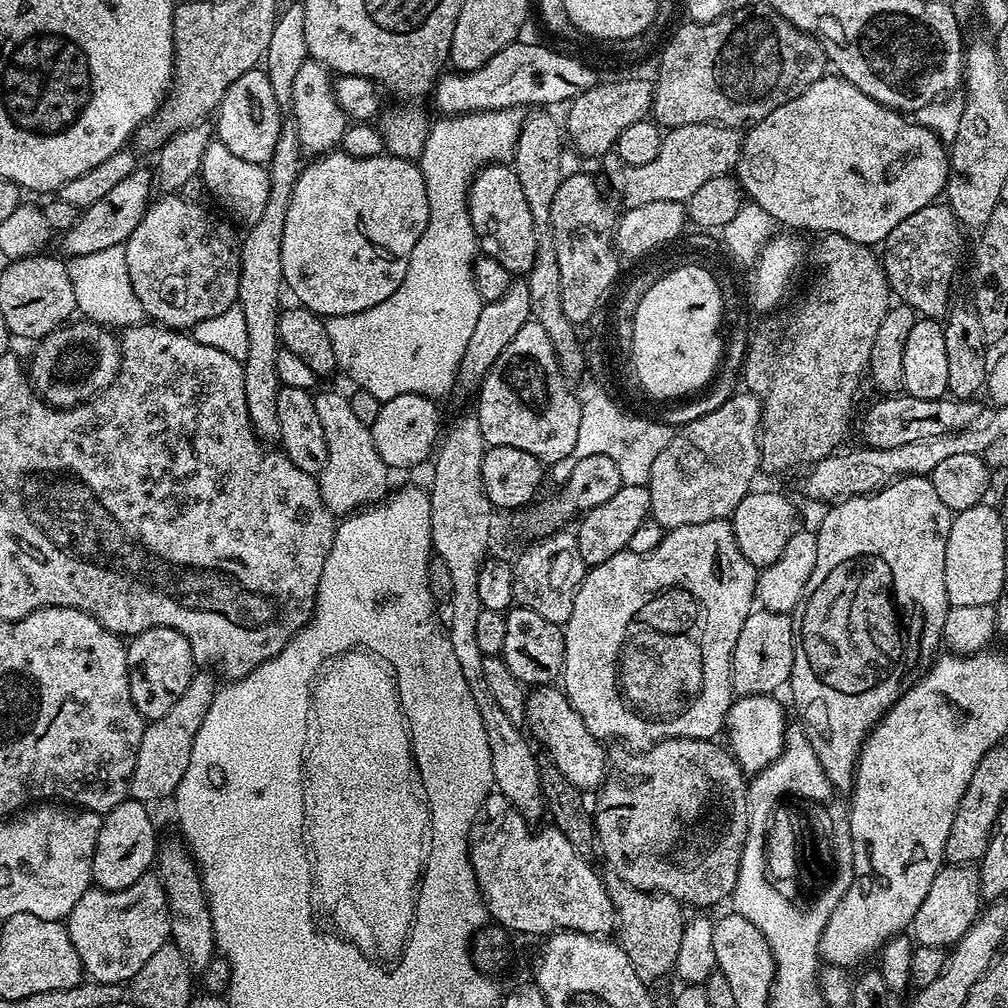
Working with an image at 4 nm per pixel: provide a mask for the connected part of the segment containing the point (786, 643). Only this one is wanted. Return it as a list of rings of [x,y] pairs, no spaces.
[[[754,610],[742,622],[742,634],[732,655],[732,690],[737,697],[766,696],[779,693],[779,688],[792,678],[794,642],[792,616],[786,612]]]

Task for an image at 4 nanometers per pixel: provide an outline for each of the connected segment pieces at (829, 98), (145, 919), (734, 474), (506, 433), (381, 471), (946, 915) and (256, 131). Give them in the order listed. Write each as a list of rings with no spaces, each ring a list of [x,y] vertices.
[[[825,74],[818,82],[814,82],[814,86],[802,90],[802,94],[798,94],[798,98],[778,106],[778,110],[766,114],[766,118],[762,122],[753,124],[743,133],[740,161],[736,163],[734,175],[744,188],[747,199],[751,203],[762,206],[762,210],[766,210],[766,214],[775,218],[777,225],[784,227],[785,224],[788,227],[785,229],[801,228],[804,232],[816,232],[815,234],[833,232],[834,234],[842,234],[859,244],[876,246],[888,237],[890,230],[894,230],[894,226],[898,226],[898,222],[902,222],[902,218],[914,214],[914,210],[922,210],[922,206],[933,203],[939,197],[936,195],[939,192],[941,195],[945,191],[948,182],[949,153],[940,137],[931,127],[925,126],[923,128],[922,125],[911,124],[908,120],[911,119],[905,113],[897,112],[894,108],[888,108],[885,104],[874,102],[874,98],[862,94],[862,90],[858,90],[858,86],[854,86],[843,76]]]
[[[156,874],[138,878],[134,886],[117,892],[90,887],[70,910],[66,923],[85,973],[98,982],[121,986],[138,974],[160,946],[169,943],[172,934],[166,890]]]
[[[739,390],[733,394],[729,400],[724,400],[720,405],[709,407],[706,414],[702,414],[697,420],[690,421],[688,424],[679,425],[675,429],[673,437],[670,438],[669,445],[666,446],[657,458],[654,459],[653,465],[650,466],[648,489],[650,490],[650,516],[651,519],[657,520],[661,528],[671,530],[678,526],[694,526],[698,522],[710,522],[711,520],[723,520],[731,517],[732,512],[746,498],[748,493],[753,491],[754,484],[752,479],[755,478],[756,472],[761,471],[760,467],[760,399],[752,392]]]
[[[529,319],[510,338],[506,350],[498,354],[494,366],[485,374],[484,381],[478,385],[480,397],[476,400],[474,411],[478,426],[482,426],[482,438],[487,447],[512,446],[535,456],[544,466],[558,463],[560,459],[569,459],[578,437],[581,397],[572,393],[569,377],[560,369],[550,334],[542,330],[537,320]]]
[[[317,391],[315,397],[314,410],[318,410],[322,434],[326,434],[326,466],[318,474],[322,502],[333,516],[343,518],[361,506],[377,503],[389,491],[390,470],[374,450],[371,427],[354,415],[345,393]]]
[[[948,864],[940,869],[934,882],[930,882],[930,891],[912,919],[910,935],[919,946],[951,949],[968,933],[981,911],[979,871],[970,864]]]
[[[263,67],[252,68],[222,98],[219,108],[214,113],[214,136],[230,154],[243,158],[245,162],[267,165],[274,154],[274,145],[278,142],[278,134],[282,123],[282,109],[274,98],[274,90],[270,87],[270,78]]]

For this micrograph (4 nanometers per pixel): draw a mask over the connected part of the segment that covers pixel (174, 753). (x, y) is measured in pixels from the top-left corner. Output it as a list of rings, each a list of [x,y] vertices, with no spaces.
[[[193,671],[190,686],[182,693],[182,698],[174,702],[170,708],[156,721],[149,721],[144,729],[142,742],[139,743],[138,758],[132,780],[129,784],[129,795],[133,800],[154,804],[156,800],[168,799],[175,793],[190,764],[190,750],[193,749],[194,735],[202,726],[206,713],[210,710],[210,702],[214,702],[218,691],[218,683],[211,676],[211,671]]]

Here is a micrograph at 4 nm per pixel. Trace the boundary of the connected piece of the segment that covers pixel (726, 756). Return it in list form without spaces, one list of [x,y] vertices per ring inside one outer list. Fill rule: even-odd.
[[[670,737],[669,740],[658,740],[652,747],[632,754],[632,757],[621,766],[620,772],[607,777],[600,785],[596,796],[596,812],[594,810],[595,839],[598,848],[604,851],[605,860],[612,866],[611,871],[643,892],[658,892],[662,896],[673,896],[681,905],[693,904],[696,910],[706,910],[711,904],[720,904],[731,897],[734,886],[738,882],[738,866],[742,862],[742,850],[748,837],[748,815],[746,814],[746,794],[748,780],[736,759],[732,757],[727,747],[716,745],[715,739],[699,740],[698,738]]]

